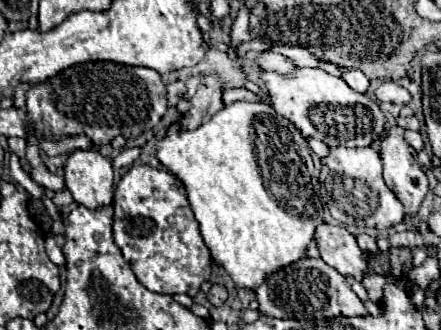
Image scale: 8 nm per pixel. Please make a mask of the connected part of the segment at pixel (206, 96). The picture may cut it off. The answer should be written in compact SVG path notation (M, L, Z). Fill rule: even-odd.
M204 76L194 98L190 100L190 110L182 114L180 126L182 130L194 130L200 124L208 122L218 110L224 108L222 102L222 82L216 76Z

